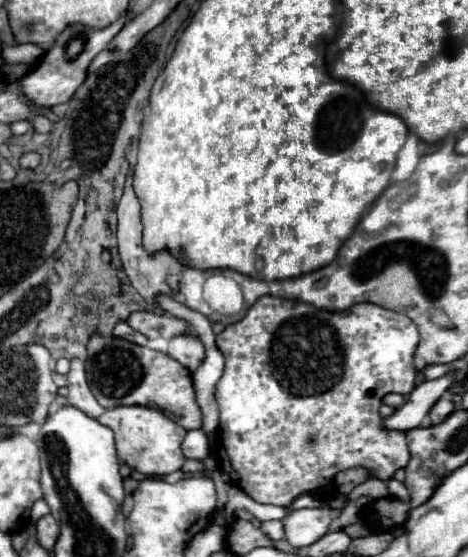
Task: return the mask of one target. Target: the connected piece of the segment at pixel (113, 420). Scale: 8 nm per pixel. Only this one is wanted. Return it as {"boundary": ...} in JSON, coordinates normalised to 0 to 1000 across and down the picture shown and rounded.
{"boundary":[[[244,731],[222,738],[209,756],[244,774],[256,828],[303,853],[359,853],[380,846],[397,828],[385,810],[397,770],[380,767],[380,759],[372,759],[359,745],[346,745],[346,738],[316,731]]]}

